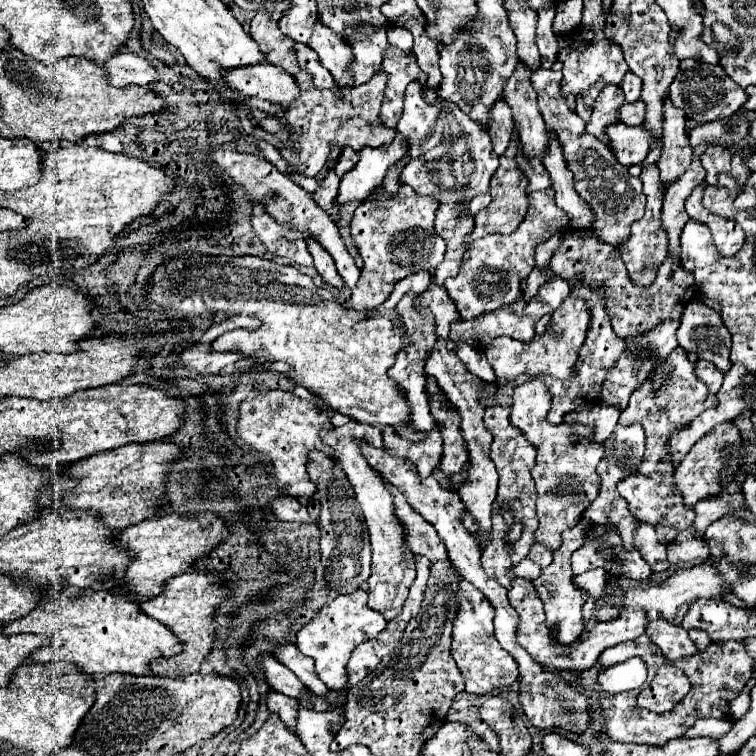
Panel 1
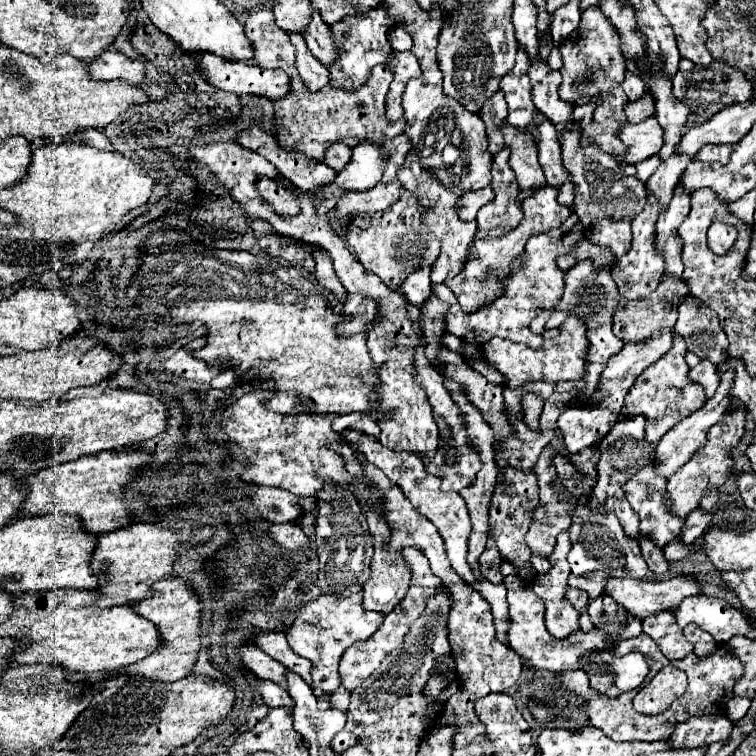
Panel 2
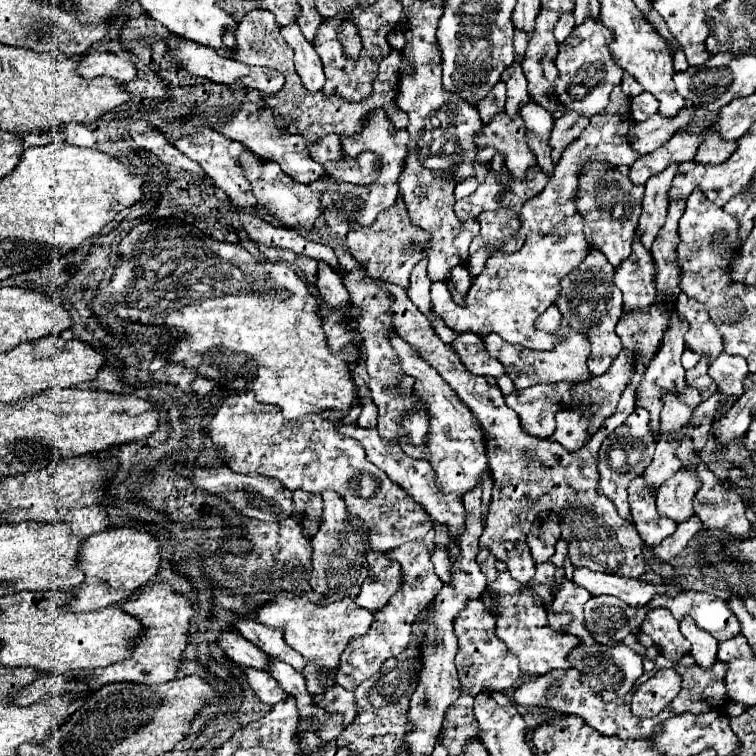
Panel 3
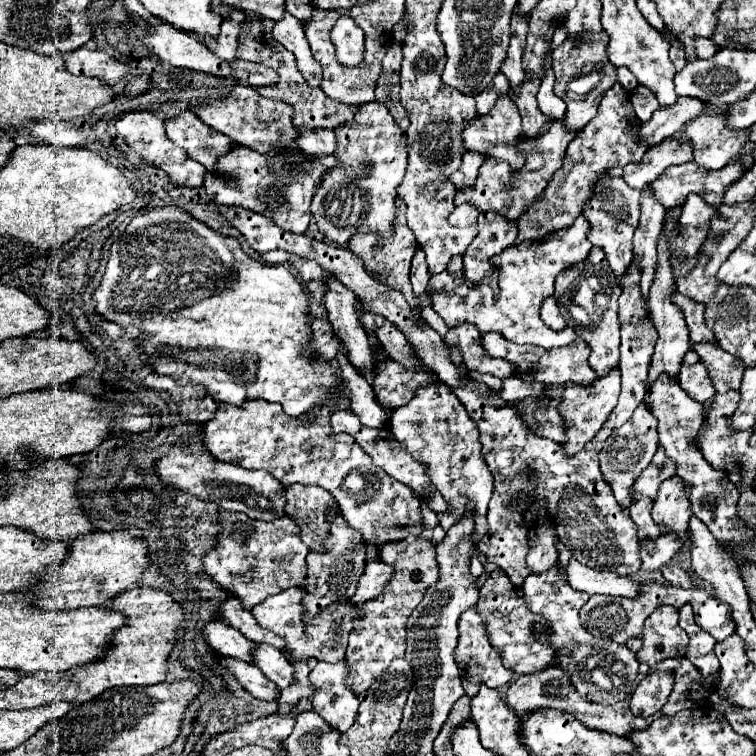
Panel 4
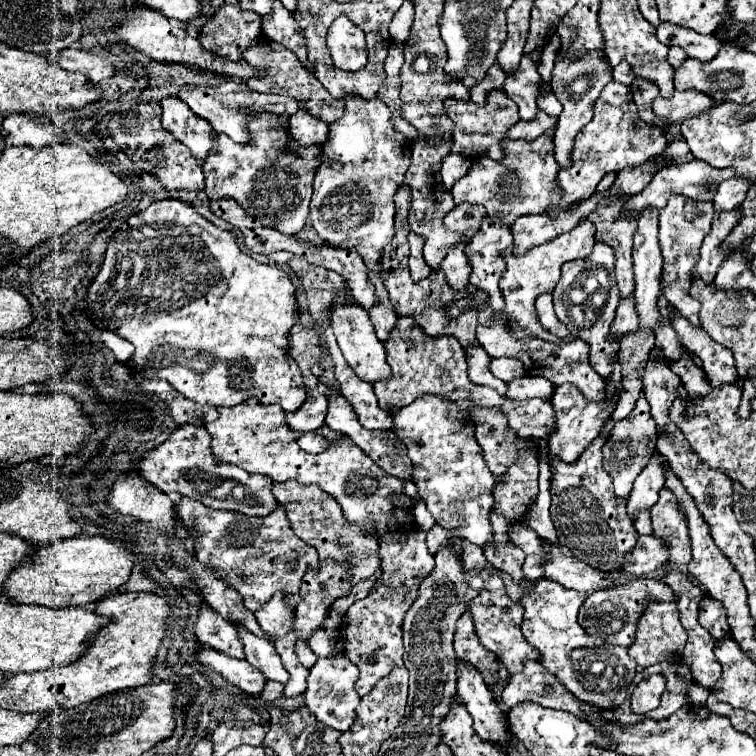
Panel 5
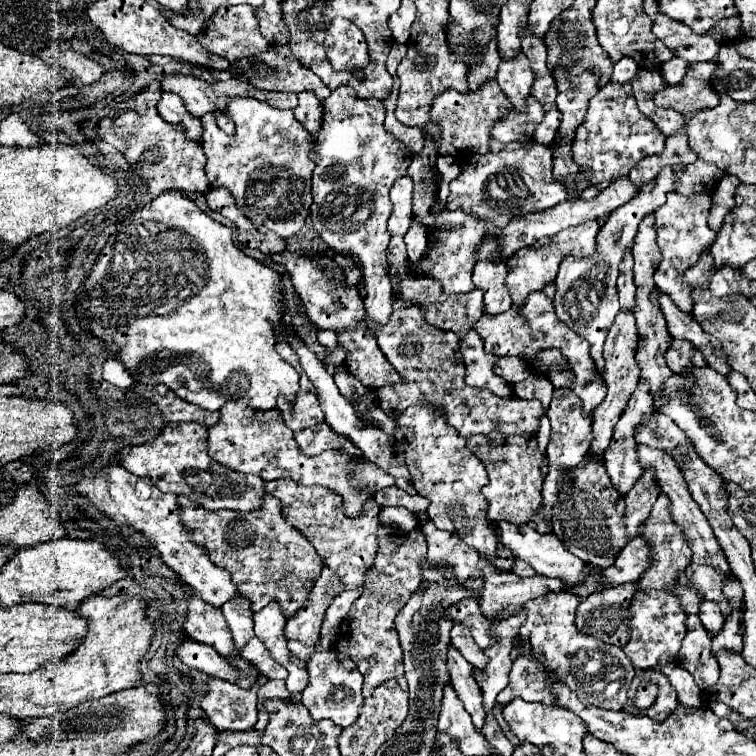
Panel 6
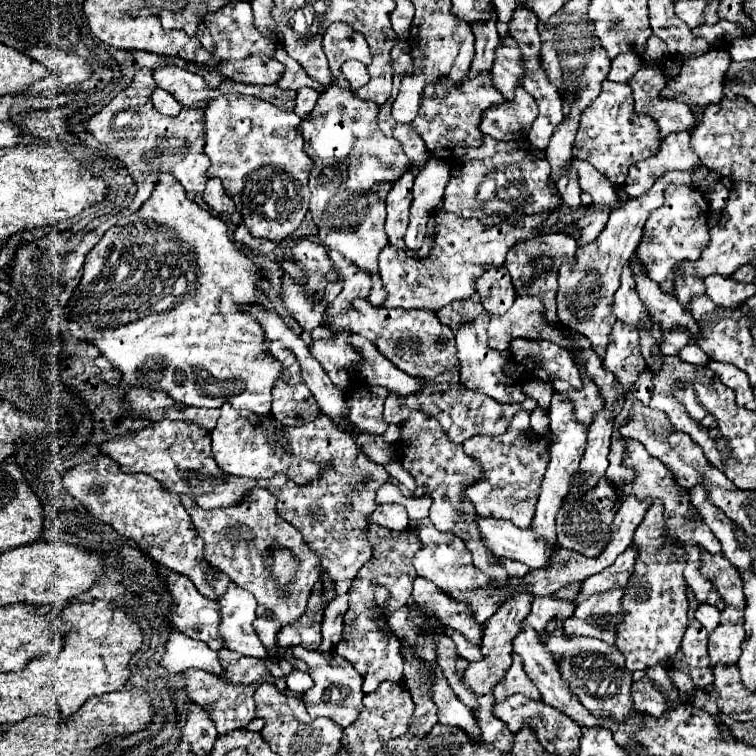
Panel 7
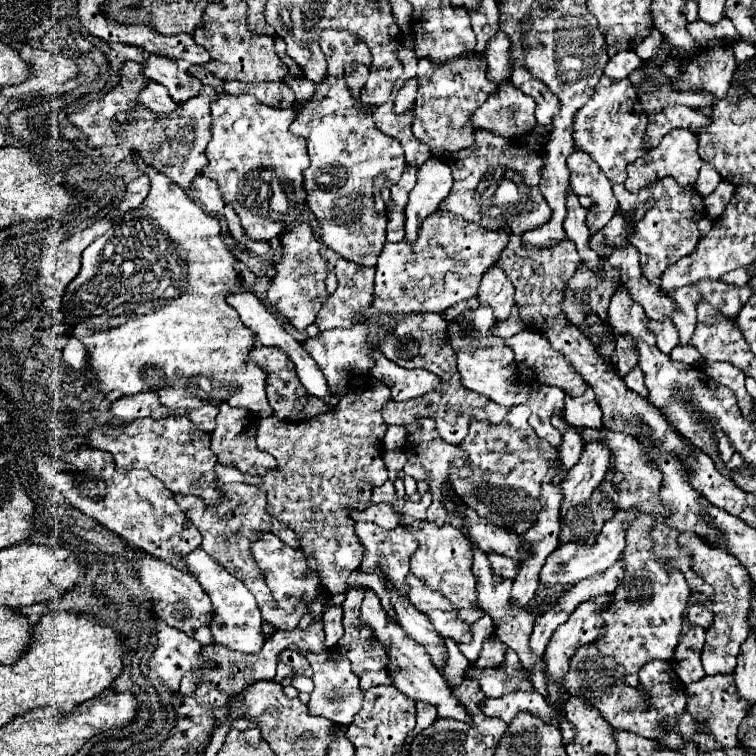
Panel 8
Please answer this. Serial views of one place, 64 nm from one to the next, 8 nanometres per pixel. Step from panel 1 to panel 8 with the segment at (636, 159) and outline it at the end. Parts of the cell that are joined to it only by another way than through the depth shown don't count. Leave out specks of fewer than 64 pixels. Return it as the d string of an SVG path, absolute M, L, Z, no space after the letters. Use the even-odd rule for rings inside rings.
M706 48L686 68L678 88L708 90L716 98L724 98L732 86L734 72L738 68L732 48Z

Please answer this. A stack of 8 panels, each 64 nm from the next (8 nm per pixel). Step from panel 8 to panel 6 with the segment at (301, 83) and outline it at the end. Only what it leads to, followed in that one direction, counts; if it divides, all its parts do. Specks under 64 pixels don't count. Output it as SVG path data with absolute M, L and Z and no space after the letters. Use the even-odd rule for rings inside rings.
M312 92L298 94L298 106L294 108L294 116L310 134L314 134L320 128L322 106L316 100L316 96L312 96Z

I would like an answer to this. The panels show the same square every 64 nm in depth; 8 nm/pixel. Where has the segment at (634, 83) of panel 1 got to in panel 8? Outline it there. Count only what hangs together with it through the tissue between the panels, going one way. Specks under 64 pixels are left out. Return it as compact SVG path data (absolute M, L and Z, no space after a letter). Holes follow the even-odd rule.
M624 50L624 52L618 52L616 56L610 58L610 62L604 68L604 74L614 80L620 80L620 78L626 78L640 64L642 64L642 60L636 56L634 50Z

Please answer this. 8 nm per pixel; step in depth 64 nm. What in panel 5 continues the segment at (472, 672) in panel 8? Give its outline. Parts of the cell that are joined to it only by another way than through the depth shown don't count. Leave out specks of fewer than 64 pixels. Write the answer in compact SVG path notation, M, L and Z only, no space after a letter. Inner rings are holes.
M528 660L524 672L510 676L510 682L500 694L504 708L512 708L518 702L536 702L546 708L566 710L580 716L580 700L576 700L540 662Z

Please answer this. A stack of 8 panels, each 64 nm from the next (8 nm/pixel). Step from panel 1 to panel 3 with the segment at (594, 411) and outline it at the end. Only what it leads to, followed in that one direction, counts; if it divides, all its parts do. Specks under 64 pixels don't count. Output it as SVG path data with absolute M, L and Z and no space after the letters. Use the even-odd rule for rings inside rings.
M562 410L556 414L556 430L552 434L552 440L560 442L570 452L576 452L588 442L586 428L588 420L580 418L580 414Z

